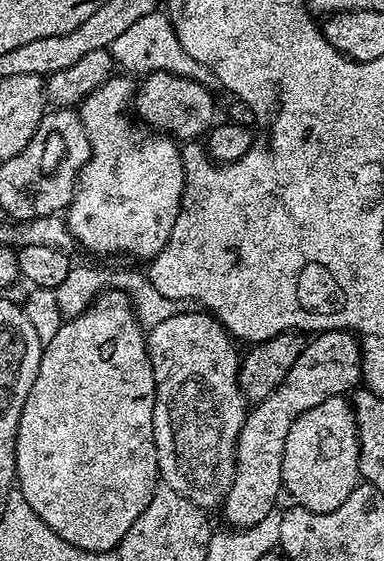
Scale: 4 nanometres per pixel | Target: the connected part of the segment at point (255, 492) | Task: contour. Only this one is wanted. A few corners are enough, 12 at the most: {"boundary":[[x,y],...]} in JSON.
{"boundary":[[314,334],[250,406],[221,506],[232,530],[276,512],[285,439],[305,411],[358,390],[363,348]]}

